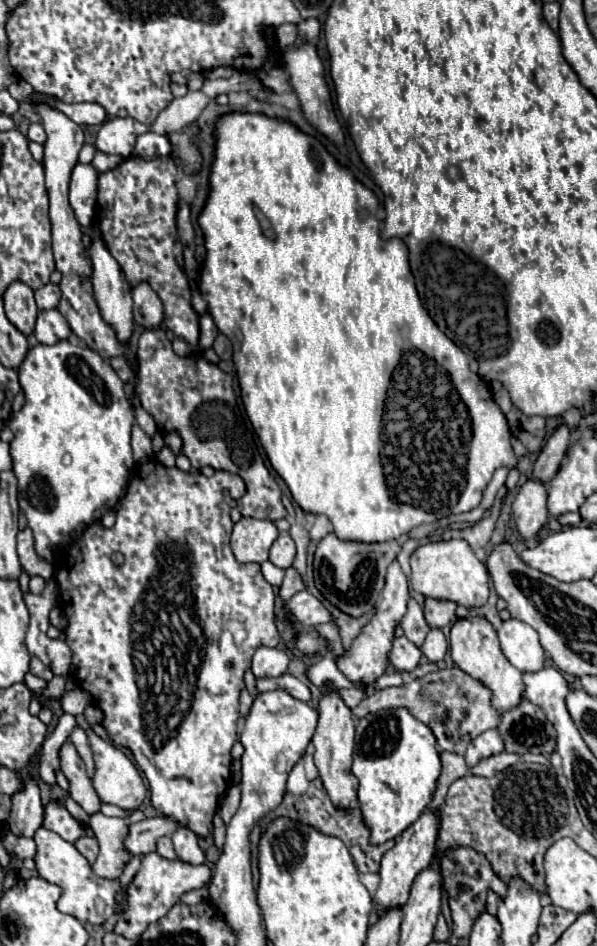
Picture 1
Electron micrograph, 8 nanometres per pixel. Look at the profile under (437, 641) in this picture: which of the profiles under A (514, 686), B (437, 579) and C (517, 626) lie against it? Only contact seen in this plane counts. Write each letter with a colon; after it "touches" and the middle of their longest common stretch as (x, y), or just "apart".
A: touches (448, 646)
B: apart
C: apart

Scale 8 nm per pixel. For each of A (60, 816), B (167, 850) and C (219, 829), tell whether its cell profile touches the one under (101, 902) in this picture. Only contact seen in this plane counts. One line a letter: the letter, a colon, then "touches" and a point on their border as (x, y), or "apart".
A: touches (57, 834)
B: apart
C: apart

